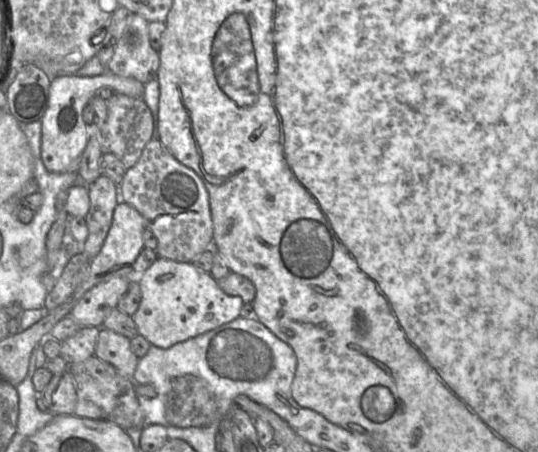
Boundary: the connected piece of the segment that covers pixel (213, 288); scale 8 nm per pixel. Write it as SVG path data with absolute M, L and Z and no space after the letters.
M158 257L141 277L133 278L139 278L142 297L131 317L139 335L161 349L168 349L237 319L244 304L240 296L224 293L210 273L191 262Z

